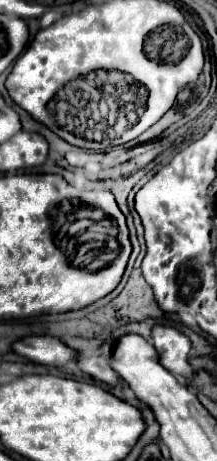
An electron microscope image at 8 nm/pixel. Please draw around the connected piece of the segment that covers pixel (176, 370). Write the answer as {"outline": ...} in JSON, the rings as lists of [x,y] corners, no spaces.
{"outline":[[[153,326],[151,338],[153,338],[155,350],[159,352],[161,364],[181,382],[187,382],[187,378],[193,374],[187,360],[187,354],[191,348],[189,338],[171,326]]]}

